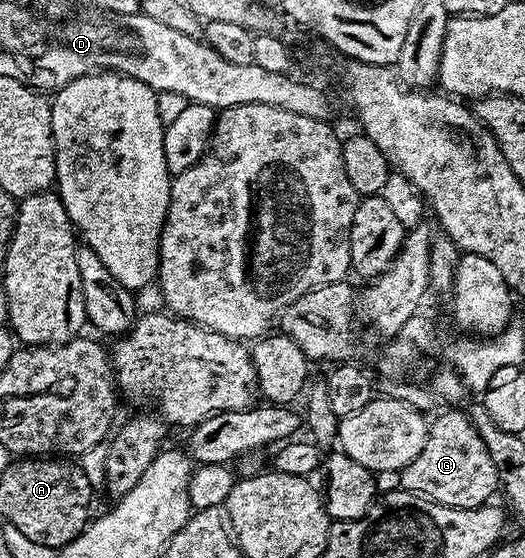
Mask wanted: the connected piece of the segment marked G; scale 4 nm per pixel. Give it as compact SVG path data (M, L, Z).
M465 409L446 410L435 422L429 423L424 448L401 470L401 489L422 494L445 506L457 510L475 510L491 501L494 490L499 489L496 467Z

